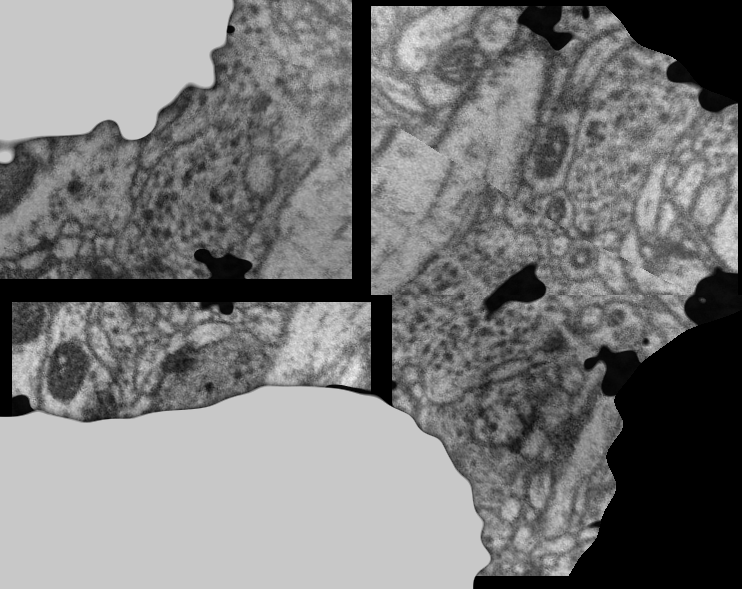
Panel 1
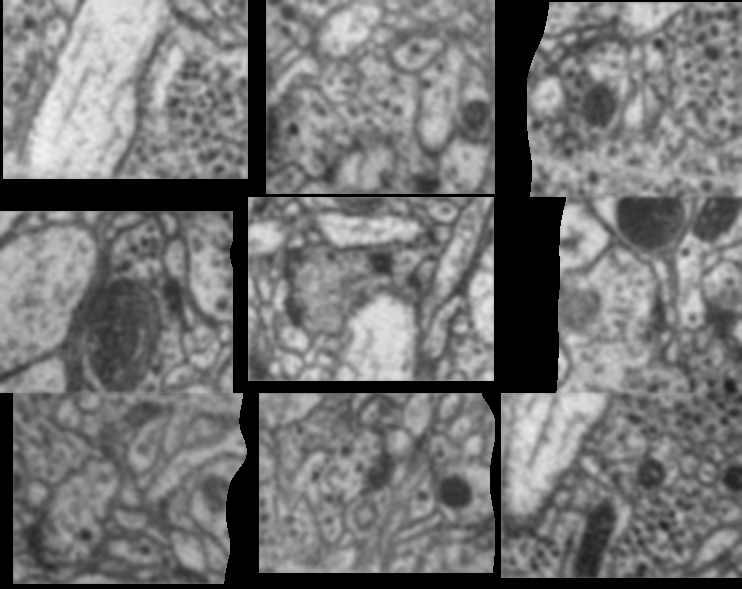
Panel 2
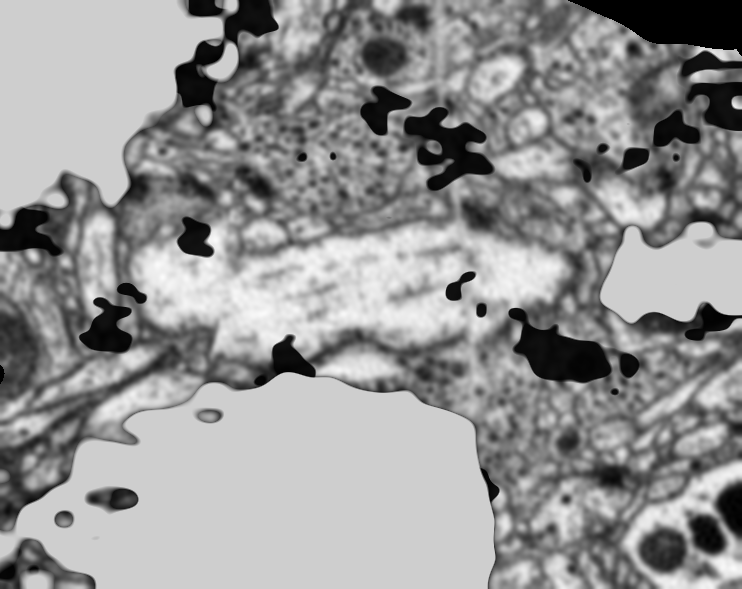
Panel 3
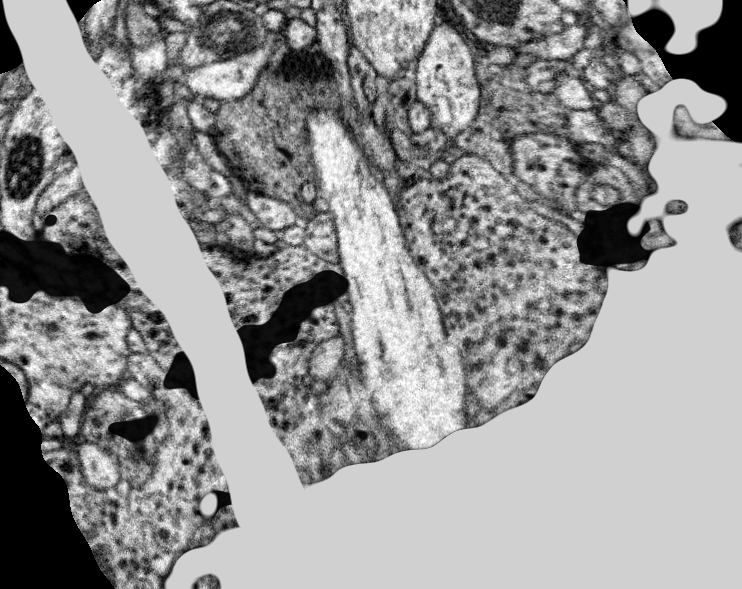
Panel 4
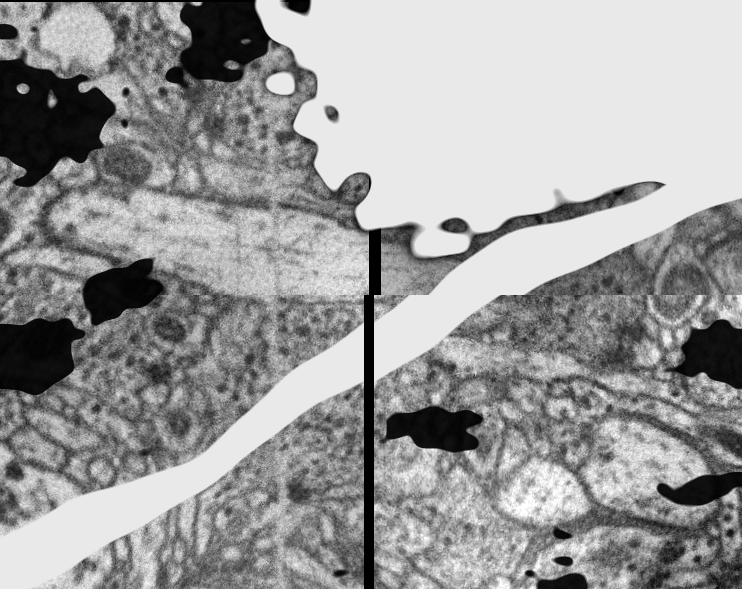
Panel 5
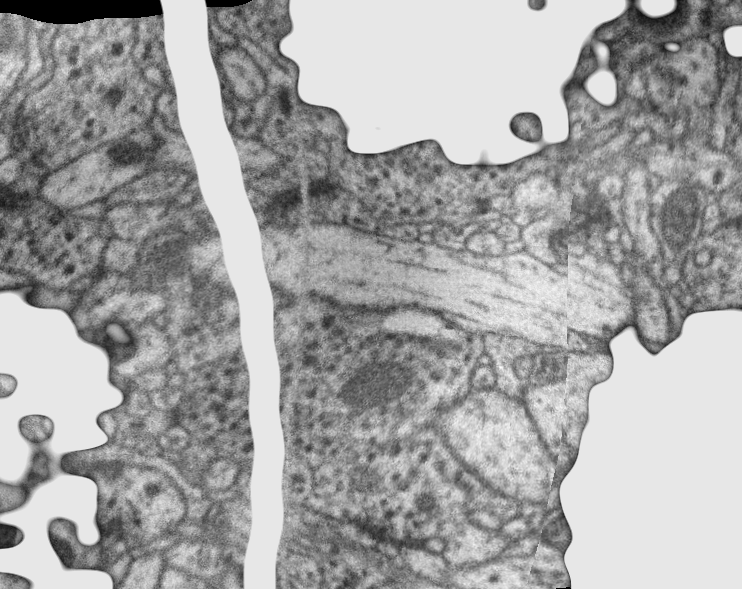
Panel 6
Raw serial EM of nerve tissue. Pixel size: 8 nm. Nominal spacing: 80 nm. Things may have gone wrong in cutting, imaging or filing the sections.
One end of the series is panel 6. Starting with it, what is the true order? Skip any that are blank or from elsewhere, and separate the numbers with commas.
6, 3, 2, 4, 1, 5

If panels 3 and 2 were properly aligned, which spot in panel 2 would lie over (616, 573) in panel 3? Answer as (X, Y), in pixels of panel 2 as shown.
(137, 560)

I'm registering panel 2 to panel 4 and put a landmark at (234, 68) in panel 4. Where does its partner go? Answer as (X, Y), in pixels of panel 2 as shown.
(345, 223)

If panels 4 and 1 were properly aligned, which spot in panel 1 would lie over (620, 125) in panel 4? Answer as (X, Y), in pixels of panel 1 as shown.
(548, 488)

